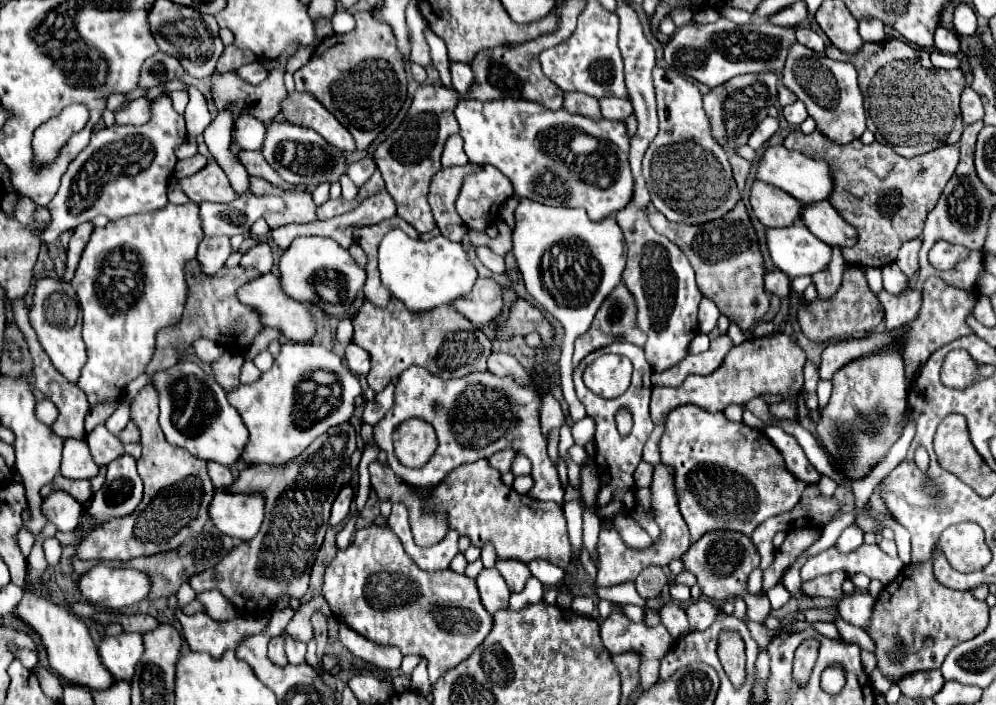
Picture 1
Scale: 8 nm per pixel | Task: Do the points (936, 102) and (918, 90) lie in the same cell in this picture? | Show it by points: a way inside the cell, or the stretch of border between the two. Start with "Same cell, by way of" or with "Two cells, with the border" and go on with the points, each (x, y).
Same cell, by way of (928, 97)

